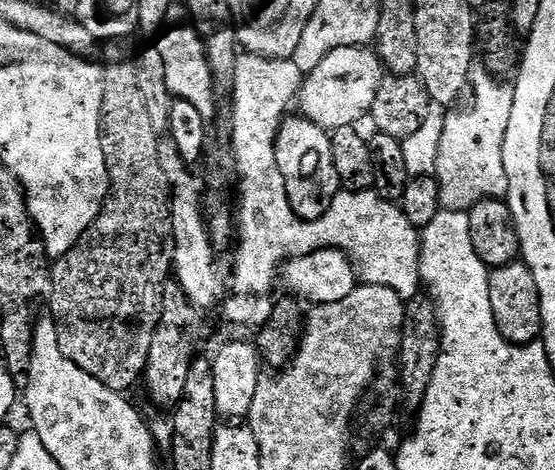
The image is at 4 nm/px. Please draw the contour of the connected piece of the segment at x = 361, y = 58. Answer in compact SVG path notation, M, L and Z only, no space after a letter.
M344 47L332 51L303 79L298 97L301 115L319 129L343 131L340 129L352 125L361 114L369 115L383 77L382 63L373 49Z

